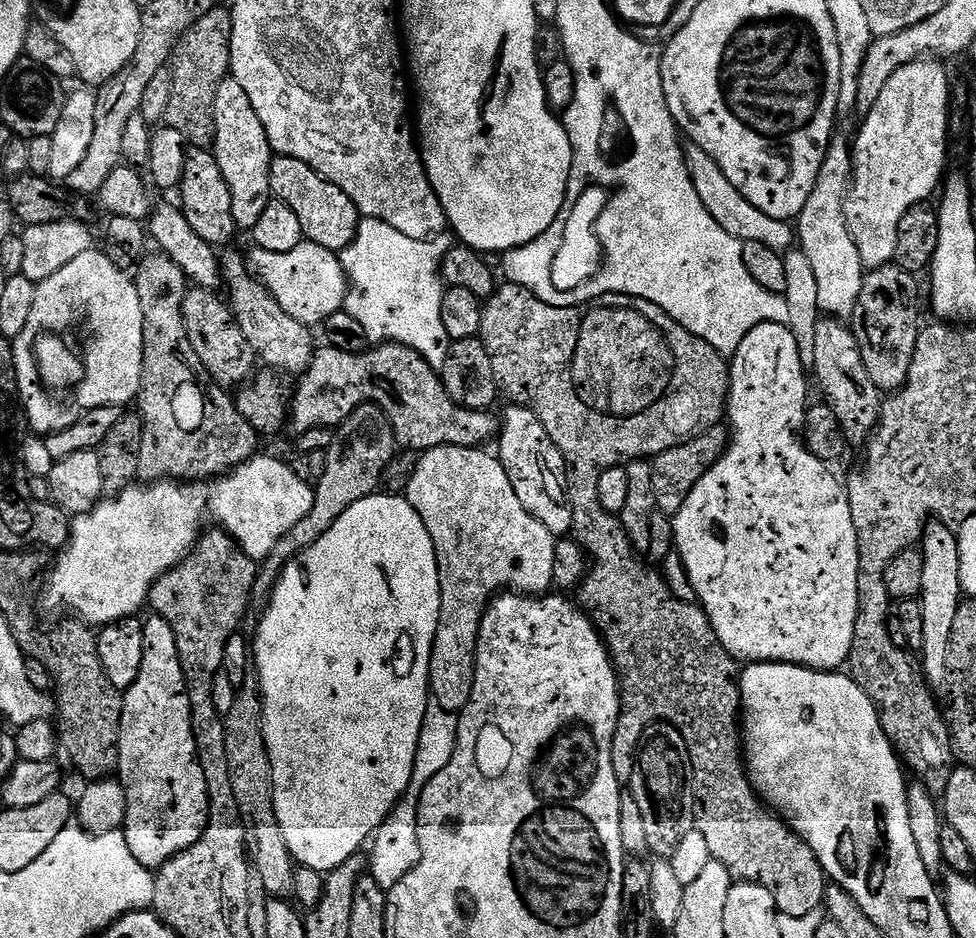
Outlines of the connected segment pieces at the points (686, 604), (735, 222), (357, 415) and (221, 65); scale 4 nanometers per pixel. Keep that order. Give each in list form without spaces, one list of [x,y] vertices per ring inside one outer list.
[[[504,282],[497,287],[496,291],[488,297],[484,304],[482,314],[482,326],[480,327],[479,339],[484,341],[486,350],[490,354],[490,366],[494,366],[496,383],[509,396],[511,403],[516,406],[531,408],[532,413],[539,418],[542,426],[546,426],[546,434],[558,446],[558,450],[564,456],[566,465],[566,487],[571,496],[572,522],[574,525],[575,539],[580,541],[585,552],[591,560],[588,575],[578,589],[578,604],[583,611],[587,612],[588,619],[592,621],[597,632],[604,638],[608,645],[608,654],[612,657],[612,664],[616,667],[620,681],[620,717],[618,726],[614,730],[614,746],[612,747],[612,761],[614,762],[614,778],[618,778],[621,786],[631,785],[632,774],[638,768],[638,749],[644,738],[644,731],[649,724],[663,722],[674,725],[686,738],[688,743],[688,758],[692,761],[692,786],[694,789],[694,800],[698,805],[696,808],[696,828],[706,838],[706,846],[710,846],[712,859],[722,862],[726,870],[731,874],[733,881],[745,884],[757,884],[770,894],[776,903],[777,913],[786,916],[805,916],[817,911],[826,900],[826,877],[824,867],[818,862],[814,850],[797,836],[775,812],[769,810],[764,801],[757,796],[748,781],[748,774],[742,759],[742,705],[740,703],[740,682],[738,679],[738,664],[733,660],[732,655],[718,642],[718,638],[712,629],[712,623],[704,613],[699,603],[679,600],[668,588],[663,575],[656,572],[655,567],[649,566],[641,557],[637,556],[635,548],[632,547],[632,540],[628,537],[628,531],[620,522],[619,516],[612,516],[598,502],[598,478],[608,468],[619,468],[634,460],[655,458],[661,456],[666,450],[678,447],[686,440],[693,440],[695,436],[701,436],[703,432],[717,427],[725,419],[728,406],[728,366],[729,361],[716,352],[712,346],[702,338],[690,334],[674,318],[670,318],[661,308],[650,302],[640,300],[637,296],[597,296],[586,304],[578,304],[574,308],[555,308],[532,295],[530,290],[511,282]]]
[[[693,144],[687,145],[684,160],[687,162],[687,170],[691,181],[694,182],[694,188],[698,190],[698,198],[702,198],[702,206],[710,210],[714,222],[718,222],[718,226],[722,226],[726,234],[730,234],[735,240],[741,242],[745,240],[762,242],[762,246],[770,246],[770,250],[781,254],[793,251],[798,240],[793,225],[787,220],[770,218],[762,214],[762,210],[750,206],[750,202],[746,202],[746,198],[742,198],[742,194],[734,190],[726,174],[722,173],[718,164],[701,147]]]
[[[375,402],[358,406],[339,424],[335,429],[333,442],[327,450],[326,474],[322,474],[322,482],[314,485],[314,506],[310,514],[302,518],[302,522],[298,522],[298,526],[294,526],[290,534],[283,536],[274,546],[272,553],[259,565],[252,587],[253,605],[267,605],[285,566],[301,552],[314,546],[314,542],[318,542],[318,538],[322,538],[322,534],[326,534],[326,530],[330,530],[330,526],[334,526],[334,522],[342,518],[342,514],[346,514],[346,510],[350,510],[354,502],[373,495],[381,487],[386,466],[397,451],[397,433],[392,431],[388,416]]]
[[[227,7],[208,12],[190,26],[172,53],[172,93],[163,123],[178,130],[189,145],[208,148],[212,139],[212,107],[218,86],[229,75],[232,66],[232,14]]]

